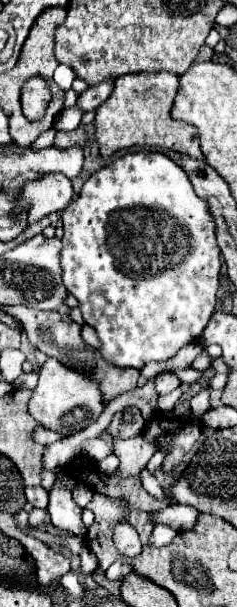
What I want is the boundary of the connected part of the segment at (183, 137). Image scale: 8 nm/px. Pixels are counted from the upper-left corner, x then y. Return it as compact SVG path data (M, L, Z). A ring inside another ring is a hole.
M143 71L143 73L131 73L131 75L119 77L115 81L115 89L113 89L111 97L103 105L99 105L97 117L95 117L101 157L107 159L115 151L125 149L125 147L149 145L149 147L173 149L173 151L185 153L193 159L203 159L203 153L199 149L197 129L189 123L181 123L171 117L171 107L173 107L177 89L179 89L179 75L169 73L169 71L157 71L157 73ZM131 83L135 83L137 87L141 85L141 89L143 89L143 93L139 93L139 91L133 93L133 99L129 93L133 89Z

